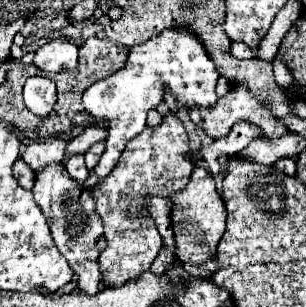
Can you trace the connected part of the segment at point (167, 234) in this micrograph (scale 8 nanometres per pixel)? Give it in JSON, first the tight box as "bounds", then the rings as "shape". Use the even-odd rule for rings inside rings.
{"bounds":[148,198,174,248],"shape":[[[154,198],[154,200],[150,200],[148,210],[158,226],[158,232],[162,236],[164,244],[170,244],[170,248],[174,248],[174,234],[170,228],[170,200],[168,198]]]}

